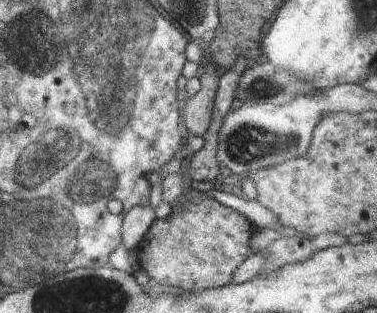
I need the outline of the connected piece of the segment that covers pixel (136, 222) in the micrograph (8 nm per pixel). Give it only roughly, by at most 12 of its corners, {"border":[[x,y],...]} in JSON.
{"border":[[150,206],[125,215],[123,243],[135,251],[155,221]]}

